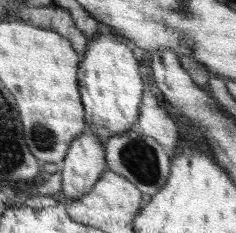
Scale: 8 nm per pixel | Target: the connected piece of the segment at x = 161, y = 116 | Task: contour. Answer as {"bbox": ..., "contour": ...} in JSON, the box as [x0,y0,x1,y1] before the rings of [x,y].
{"bbox":[137,106,178,150],"contour":[[[145,106],[139,109],[137,124],[144,135],[155,139],[163,148],[173,150],[178,141],[178,128],[162,106]]]}

